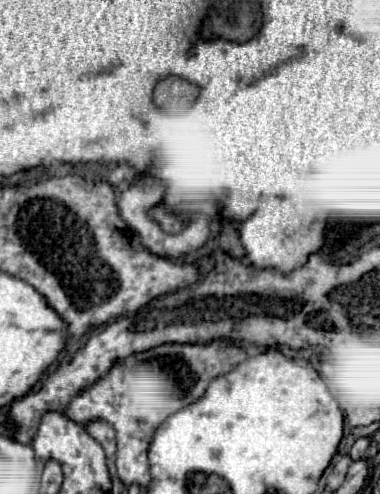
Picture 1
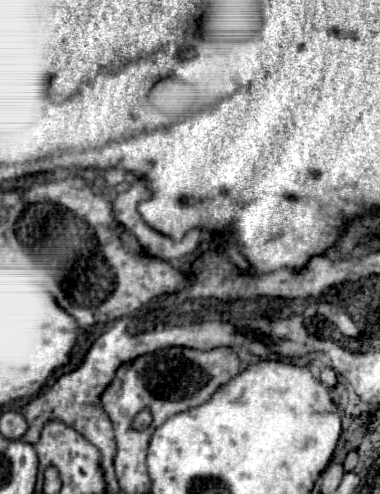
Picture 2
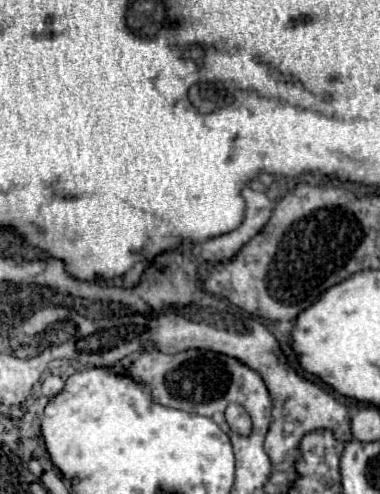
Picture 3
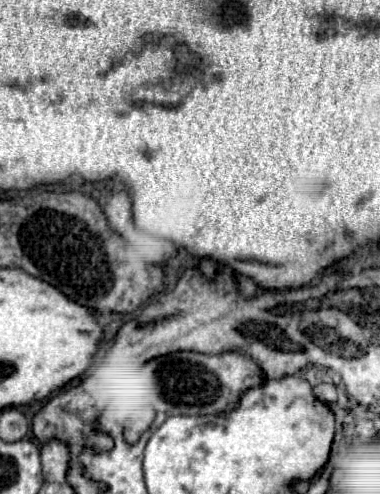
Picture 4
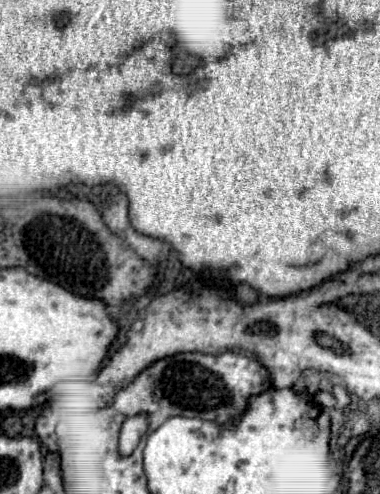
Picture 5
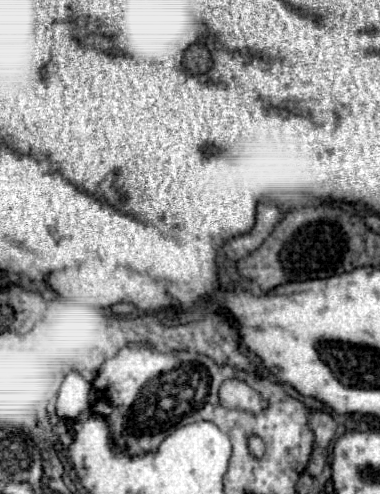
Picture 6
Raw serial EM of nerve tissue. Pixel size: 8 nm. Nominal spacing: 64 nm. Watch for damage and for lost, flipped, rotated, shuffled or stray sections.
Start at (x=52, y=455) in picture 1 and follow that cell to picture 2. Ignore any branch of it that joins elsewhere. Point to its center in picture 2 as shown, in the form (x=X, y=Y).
(x=78, y=464)

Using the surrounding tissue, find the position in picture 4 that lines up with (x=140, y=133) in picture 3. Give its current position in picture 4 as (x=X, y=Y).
(x=239, y=133)

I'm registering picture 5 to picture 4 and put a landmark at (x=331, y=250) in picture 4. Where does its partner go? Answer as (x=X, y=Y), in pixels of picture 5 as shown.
(x=331, y=250)

